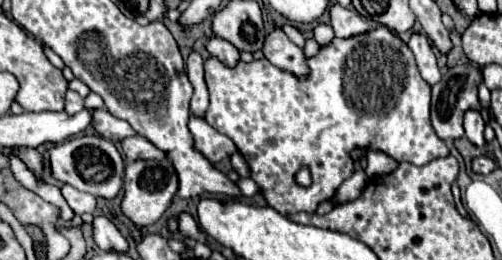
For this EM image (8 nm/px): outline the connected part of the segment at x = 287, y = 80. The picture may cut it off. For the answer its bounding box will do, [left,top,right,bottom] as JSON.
[205,25,449,217]

